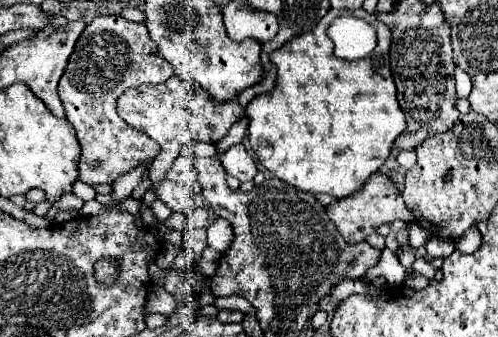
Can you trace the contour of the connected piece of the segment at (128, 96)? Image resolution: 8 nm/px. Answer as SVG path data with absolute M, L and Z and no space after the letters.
M171 76L167 82L157 86L137 86L133 90L127 90L117 100L117 114L135 130L145 132L155 142L159 142L161 152L153 160L149 168L149 178L153 182L160 182L165 178L167 170L173 166L175 158L181 154L181 150L189 142L219 142L227 136L229 128L239 122L239 118L245 114L245 108L233 98L231 102L211 102L211 94L203 90L197 82L181 80L177 76Z

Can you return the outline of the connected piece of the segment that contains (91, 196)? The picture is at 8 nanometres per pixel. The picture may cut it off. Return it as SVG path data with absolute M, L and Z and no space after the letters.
M81 180L75 182L75 194L77 194L79 198L83 198L83 200L95 200L95 198L97 198L95 188L89 186L89 184L85 184L85 182L81 182Z

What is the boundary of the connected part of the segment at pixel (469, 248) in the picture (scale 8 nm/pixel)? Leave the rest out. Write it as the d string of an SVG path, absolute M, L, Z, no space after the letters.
M473 228L471 232L465 232L457 242L455 248L461 252L475 252L481 246L481 234L477 228Z

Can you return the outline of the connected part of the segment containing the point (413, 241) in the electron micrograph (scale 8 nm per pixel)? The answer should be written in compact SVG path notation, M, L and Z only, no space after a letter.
M413 224L411 232L409 232L409 246L413 250L417 250L419 246L425 246L427 242L429 242L429 234L419 224Z

